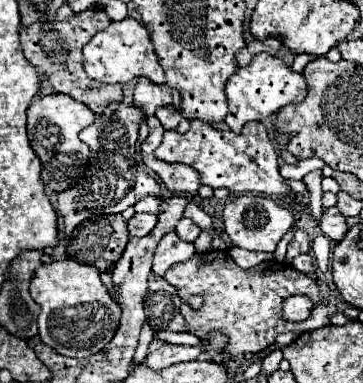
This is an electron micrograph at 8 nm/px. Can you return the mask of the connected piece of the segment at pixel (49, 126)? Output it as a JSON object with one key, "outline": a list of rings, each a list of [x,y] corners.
{"outline":[[[45,94],[33,100],[27,110],[27,134],[31,148],[41,160],[41,180],[53,192],[63,192],[73,188],[87,170],[89,146],[79,140],[79,132],[95,122],[95,114],[83,104],[67,94]]]}

